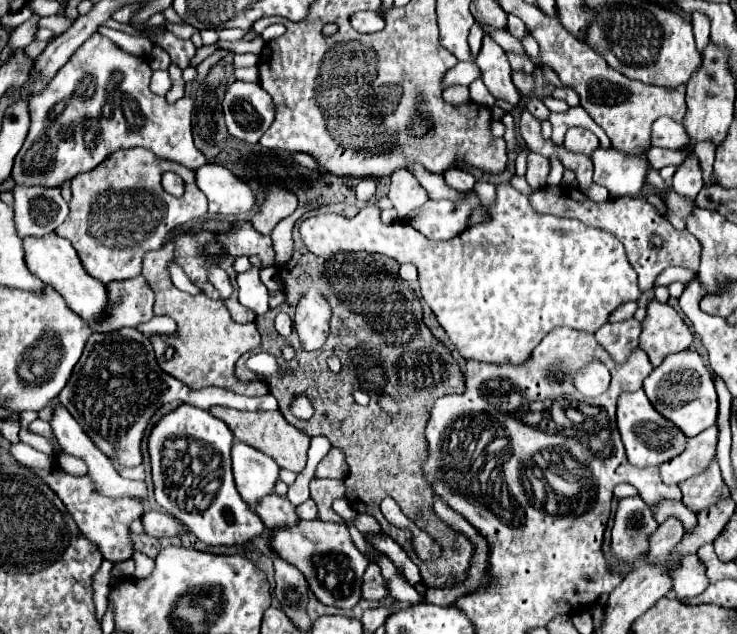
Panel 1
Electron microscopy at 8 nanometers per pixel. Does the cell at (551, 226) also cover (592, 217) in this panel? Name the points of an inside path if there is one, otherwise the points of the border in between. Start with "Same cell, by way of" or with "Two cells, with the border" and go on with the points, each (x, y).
Two cells, with the border (532, 207), (539, 215), (556, 215), (557, 217), (574, 219), (581, 221), (587, 227), (602, 229), (607, 231), (607, 233), (612, 233), (613, 236)

